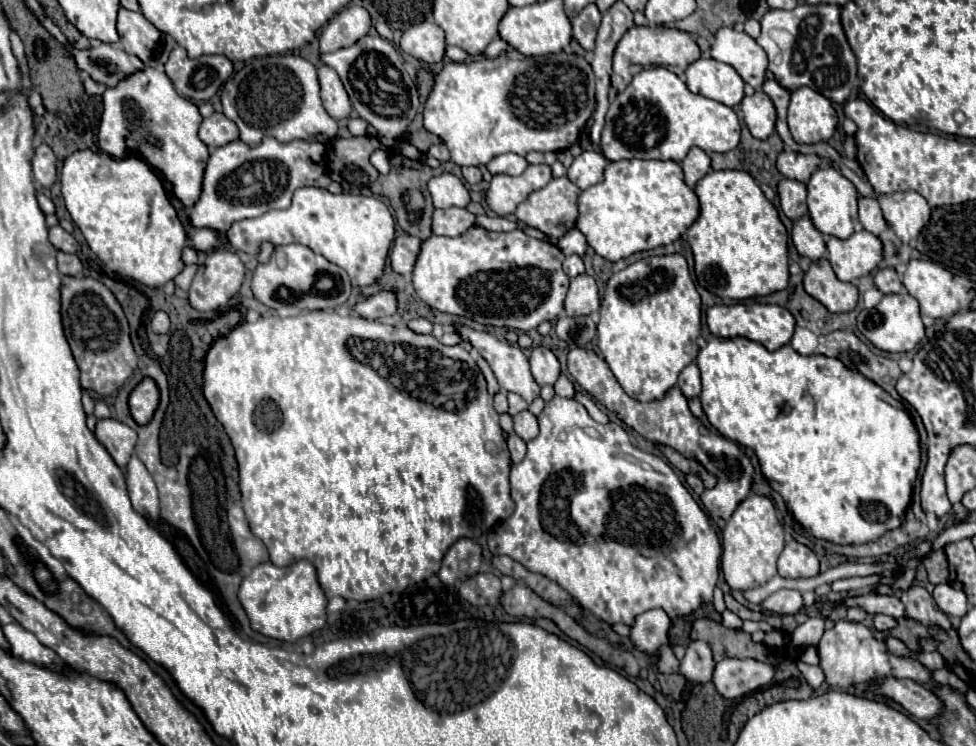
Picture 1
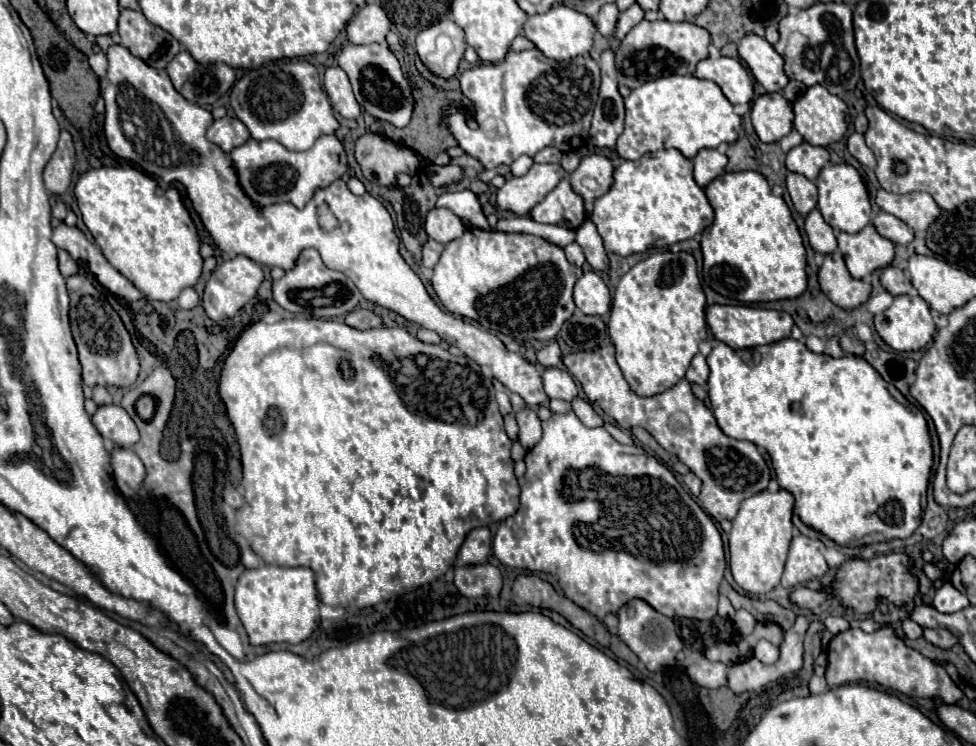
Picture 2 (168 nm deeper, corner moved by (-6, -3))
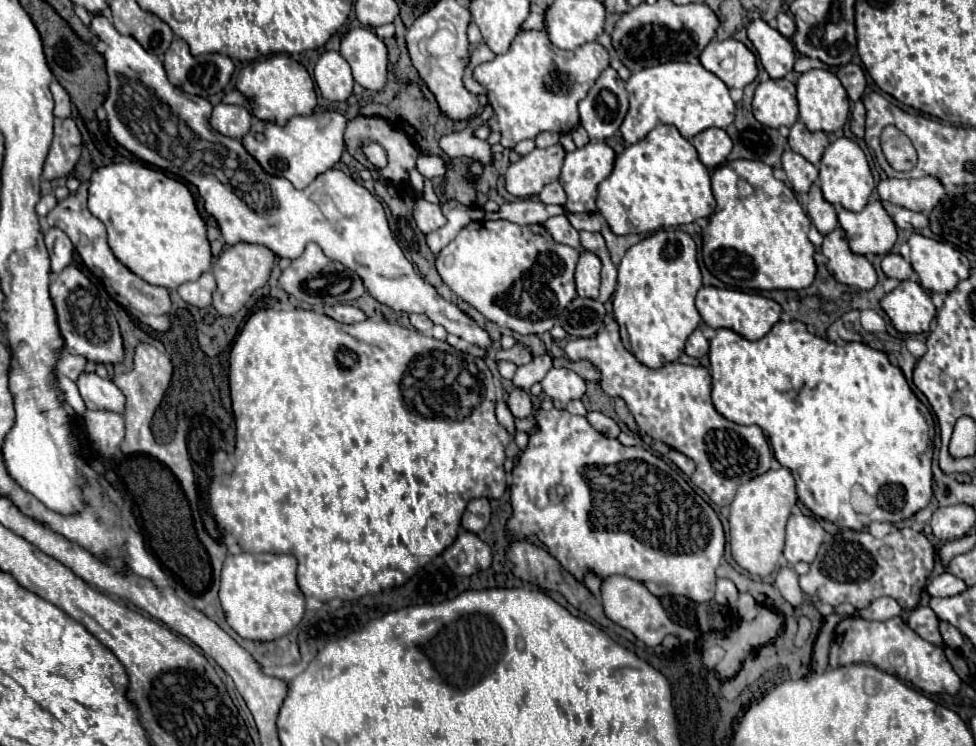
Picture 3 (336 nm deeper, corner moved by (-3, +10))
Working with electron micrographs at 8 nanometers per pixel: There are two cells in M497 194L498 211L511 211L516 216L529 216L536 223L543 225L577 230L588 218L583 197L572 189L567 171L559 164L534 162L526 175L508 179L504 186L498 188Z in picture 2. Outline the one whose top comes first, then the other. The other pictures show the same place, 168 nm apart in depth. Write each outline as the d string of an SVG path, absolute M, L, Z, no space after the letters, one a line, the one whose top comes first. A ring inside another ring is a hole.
M534 162L526 175L513 176L504 186L498 188L498 211L511 211L516 216L529 216L530 210L567 175L567 171L559 164Z
M567 175L530 210L529 217L543 225L577 230L586 221L588 214L583 197L572 189Z

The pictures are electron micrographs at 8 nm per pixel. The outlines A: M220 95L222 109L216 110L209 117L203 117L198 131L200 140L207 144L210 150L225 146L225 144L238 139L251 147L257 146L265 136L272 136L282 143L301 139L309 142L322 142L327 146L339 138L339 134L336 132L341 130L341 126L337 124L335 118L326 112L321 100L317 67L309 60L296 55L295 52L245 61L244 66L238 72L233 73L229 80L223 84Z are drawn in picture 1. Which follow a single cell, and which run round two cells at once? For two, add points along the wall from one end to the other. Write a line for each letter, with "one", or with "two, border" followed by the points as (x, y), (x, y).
A: two, border (221, 109), (238, 128), (239, 138)

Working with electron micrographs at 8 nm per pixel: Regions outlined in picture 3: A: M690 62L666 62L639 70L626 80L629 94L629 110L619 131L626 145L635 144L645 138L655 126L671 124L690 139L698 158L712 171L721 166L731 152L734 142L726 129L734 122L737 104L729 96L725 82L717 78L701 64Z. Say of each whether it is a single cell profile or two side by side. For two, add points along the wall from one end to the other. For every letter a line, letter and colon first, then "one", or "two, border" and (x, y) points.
A: two, border (725, 129), (715, 126), (707, 127), (689, 138)

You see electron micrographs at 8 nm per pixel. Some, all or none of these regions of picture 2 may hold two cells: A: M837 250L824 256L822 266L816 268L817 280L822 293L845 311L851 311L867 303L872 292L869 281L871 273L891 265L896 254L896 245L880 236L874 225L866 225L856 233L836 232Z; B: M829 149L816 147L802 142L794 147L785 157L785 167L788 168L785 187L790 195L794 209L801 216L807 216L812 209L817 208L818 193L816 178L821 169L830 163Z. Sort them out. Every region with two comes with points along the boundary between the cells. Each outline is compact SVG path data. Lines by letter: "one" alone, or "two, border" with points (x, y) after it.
A: two, border (837, 250), (842, 256), (843, 263), (849, 273), (854, 278), (865, 279)
B: two, border (789, 172), (798, 172), (814, 182)

